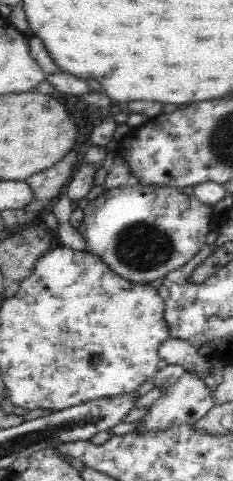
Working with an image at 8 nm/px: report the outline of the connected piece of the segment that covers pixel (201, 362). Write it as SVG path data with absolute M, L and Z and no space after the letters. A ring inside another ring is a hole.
M169 337L159 345L157 353L159 359L165 359L169 364L180 365L187 371L202 371L205 375L211 371L211 359L202 356L189 341Z

